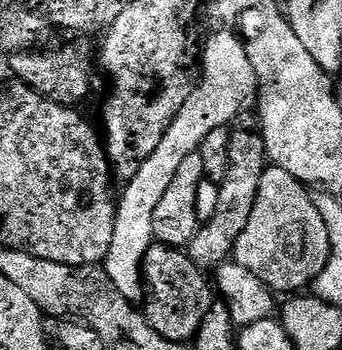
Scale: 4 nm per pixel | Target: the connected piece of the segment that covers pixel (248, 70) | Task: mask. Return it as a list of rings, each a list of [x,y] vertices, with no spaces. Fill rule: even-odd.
[[[228,31],[209,34],[210,38],[202,49],[202,82],[198,81],[193,86],[189,99],[172,120],[159,147],[142,164],[135,177],[125,182],[126,190],[117,198],[112,243],[108,247],[104,268],[108,279],[112,279],[116,291],[120,291],[124,299],[135,303],[143,300],[142,260],[156,241],[152,215],[156,215],[156,207],[164,196],[164,191],[168,191],[180,163],[184,163],[188,155],[201,150],[204,139],[208,139],[210,132],[237,122],[240,114],[249,106],[246,104],[249,101],[251,104],[255,96],[256,82],[252,63],[248,63],[243,38],[238,36],[237,32]]]

